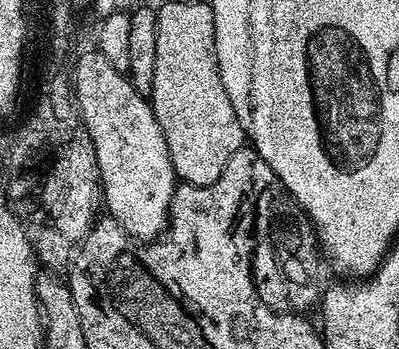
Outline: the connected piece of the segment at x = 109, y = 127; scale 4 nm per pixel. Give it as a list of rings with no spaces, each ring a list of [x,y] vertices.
[[[89,48],[86,54],[83,52],[76,55],[76,66],[73,70],[73,80],[76,85],[76,95],[78,100],[78,106],[81,109],[82,120],[85,122],[87,132],[90,133],[91,140],[94,144],[95,156],[98,158],[98,171],[101,174],[101,189],[103,191],[103,206],[107,211],[108,217],[116,220],[121,227],[130,234],[131,237],[138,240],[152,240],[162,233],[166,229],[169,220],[169,205],[173,199],[173,191],[175,189],[175,175],[173,172],[173,165],[169,159],[169,153],[167,152],[167,140],[163,140],[163,132],[159,128],[157,123],[157,117],[153,111],[150,99],[144,94],[140,94],[134,86],[129,83],[128,77],[124,74],[120,74],[107,61],[107,56],[103,56],[97,49]]]

